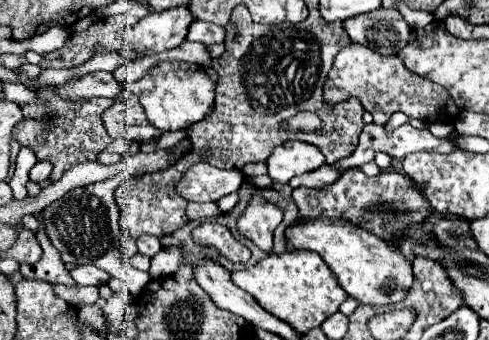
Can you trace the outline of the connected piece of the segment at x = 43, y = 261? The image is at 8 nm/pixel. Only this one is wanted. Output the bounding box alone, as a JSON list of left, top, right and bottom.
[19,223,75,285]

